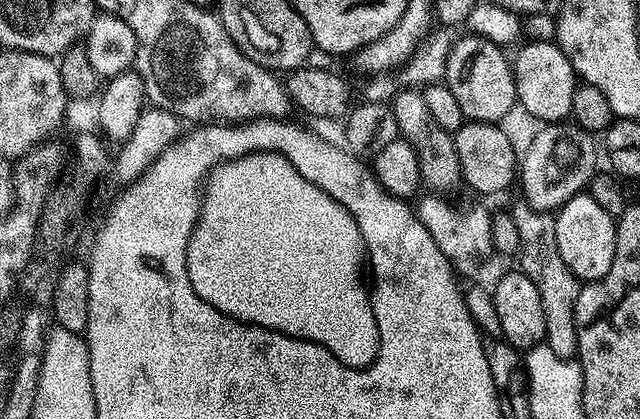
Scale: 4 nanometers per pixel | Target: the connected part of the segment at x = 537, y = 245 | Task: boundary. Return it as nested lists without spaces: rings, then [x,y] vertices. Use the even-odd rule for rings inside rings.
[[[525,202],[510,208],[514,222],[518,222],[520,235],[520,251],[518,253],[519,271],[534,282],[534,287],[542,298],[542,318],[546,318],[545,341],[558,354],[558,358],[571,360],[577,355],[578,334],[576,333],[576,299],[582,287],[581,281],[562,262],[562,254],[558,254],[558,238],[556,237],[555,215],[547,212],[536,212]]]

